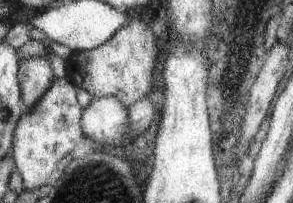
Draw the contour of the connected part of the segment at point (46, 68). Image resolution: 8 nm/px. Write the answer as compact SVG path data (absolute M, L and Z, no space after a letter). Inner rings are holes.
M46 56L19 60L18 77L23 90L23 102L27 106L26 112L30 112L54 82L52 68L46 62Z

